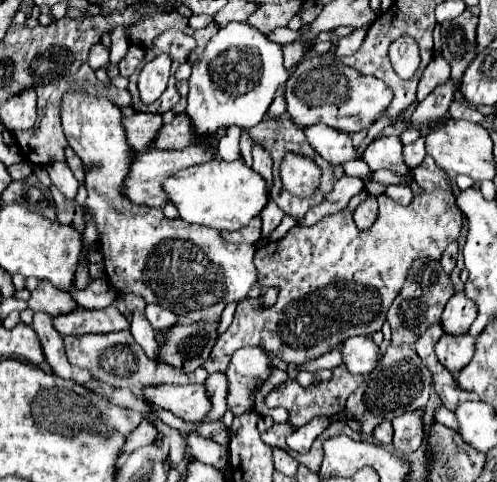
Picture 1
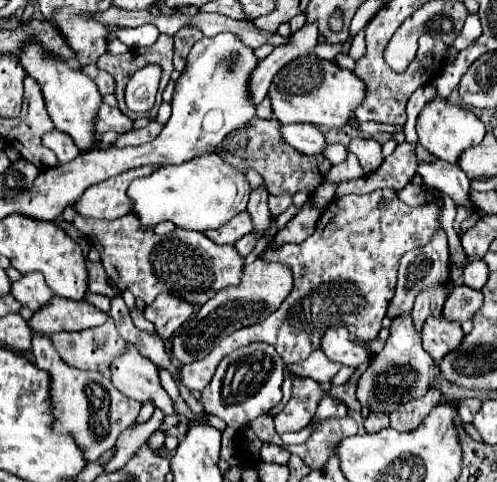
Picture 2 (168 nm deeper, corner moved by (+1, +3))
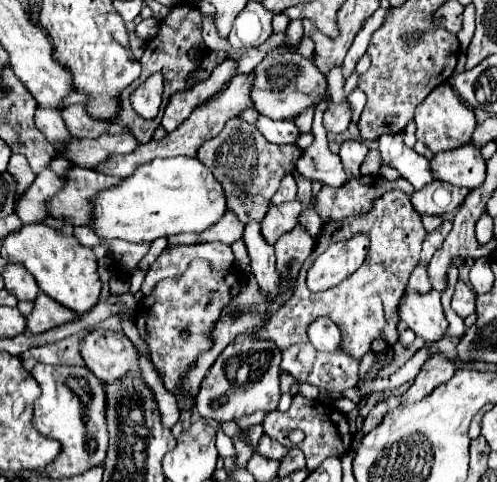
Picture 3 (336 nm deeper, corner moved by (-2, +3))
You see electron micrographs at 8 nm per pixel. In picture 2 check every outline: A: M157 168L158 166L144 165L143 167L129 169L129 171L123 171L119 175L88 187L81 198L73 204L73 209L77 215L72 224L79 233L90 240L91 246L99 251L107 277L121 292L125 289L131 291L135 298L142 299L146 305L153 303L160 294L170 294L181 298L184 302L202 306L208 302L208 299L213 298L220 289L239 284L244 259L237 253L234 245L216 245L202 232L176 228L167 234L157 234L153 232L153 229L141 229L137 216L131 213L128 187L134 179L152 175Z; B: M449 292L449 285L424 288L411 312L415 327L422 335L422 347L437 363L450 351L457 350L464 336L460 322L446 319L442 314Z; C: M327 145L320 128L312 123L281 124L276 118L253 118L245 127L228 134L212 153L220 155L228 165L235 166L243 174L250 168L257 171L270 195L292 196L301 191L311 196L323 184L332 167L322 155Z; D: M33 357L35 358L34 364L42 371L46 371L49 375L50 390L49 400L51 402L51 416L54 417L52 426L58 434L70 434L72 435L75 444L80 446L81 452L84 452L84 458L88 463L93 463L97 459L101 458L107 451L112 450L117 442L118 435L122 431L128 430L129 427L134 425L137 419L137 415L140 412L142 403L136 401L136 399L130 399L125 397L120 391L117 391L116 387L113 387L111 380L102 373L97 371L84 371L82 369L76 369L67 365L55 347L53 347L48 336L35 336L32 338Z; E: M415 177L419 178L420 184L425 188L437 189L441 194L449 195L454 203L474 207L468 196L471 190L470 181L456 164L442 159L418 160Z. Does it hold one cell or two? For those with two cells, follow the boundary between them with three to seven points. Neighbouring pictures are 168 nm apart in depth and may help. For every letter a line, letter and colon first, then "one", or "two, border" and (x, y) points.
A: two, border (130, 213), (128, 212), (113, 219), (87, 218), (77, 214)
B: two, border (442, 314), (438, 316), (430, 315), (422, 323), (420, 332)
C: two, border (281, 124), (279, 134), (291, 146), (302, 153), (321, 154)
D: one
E: one

